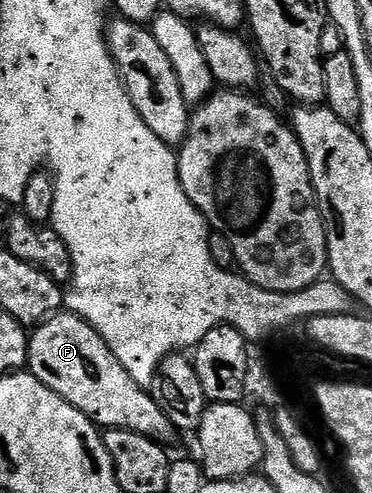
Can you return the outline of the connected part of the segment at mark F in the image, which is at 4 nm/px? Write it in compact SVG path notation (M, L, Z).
M71 312L53 314L31 331L28 339L27 373L34 375L50 392L58 392L62 400L74 404L97 427L107 430L129 430L167 444L178 434L166 420L162 408L145 387L139 386L118 364L118 356L110 352L106 340L89 322Z

